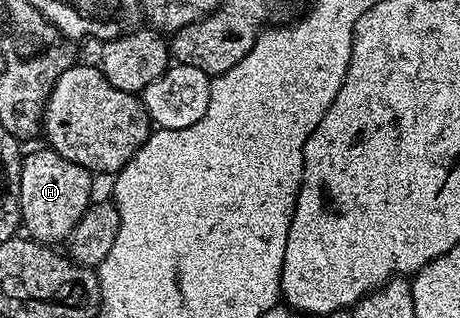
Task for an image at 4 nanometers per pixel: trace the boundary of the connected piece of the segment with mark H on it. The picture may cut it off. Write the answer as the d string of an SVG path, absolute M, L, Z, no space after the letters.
M42 149L35 150L32 154L29 152L23 154L23 167L21 168L21 216L23 221L21 226L34 241L40 244L59 244L55 242L61 241L62 238L63 241L70 239L73 228L77 228L81 216L93 201L93 195L91 195L93 174L81 164L73 164L73 160L65 160L65 156L61 156L56 150Z

